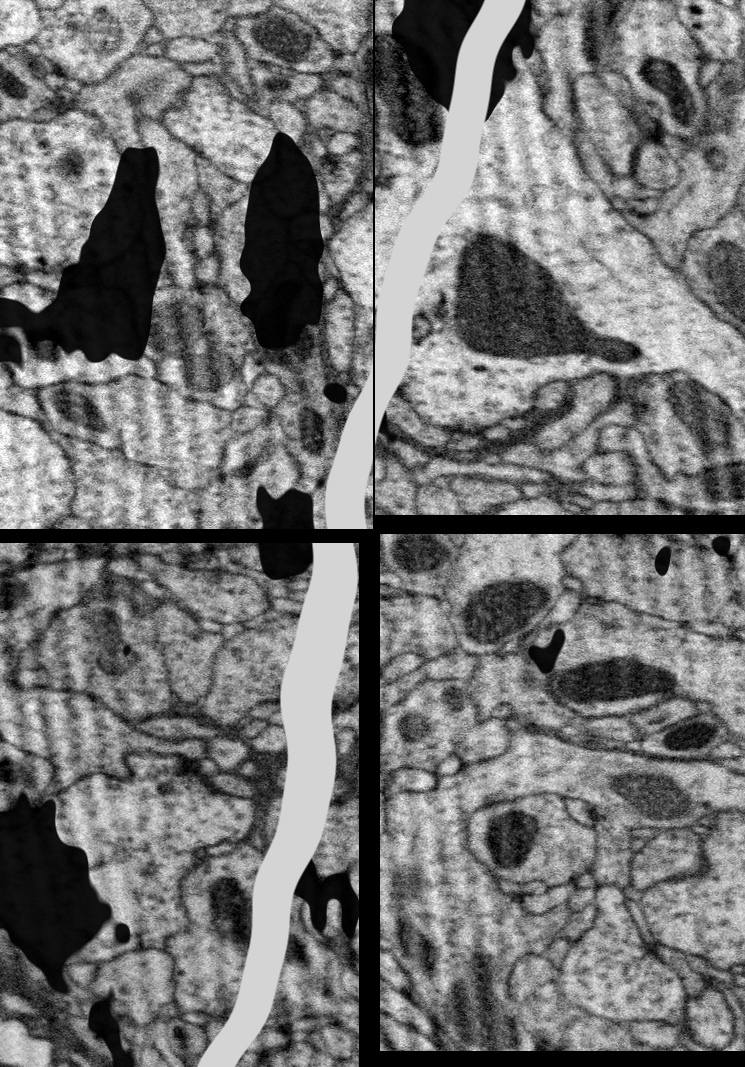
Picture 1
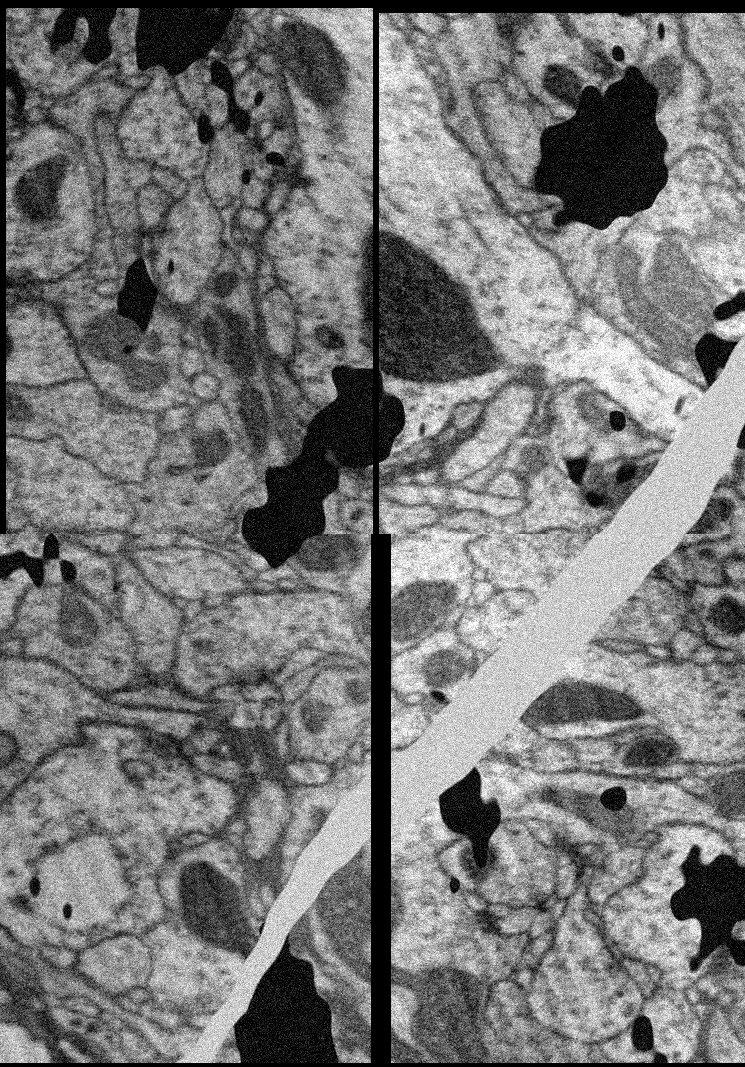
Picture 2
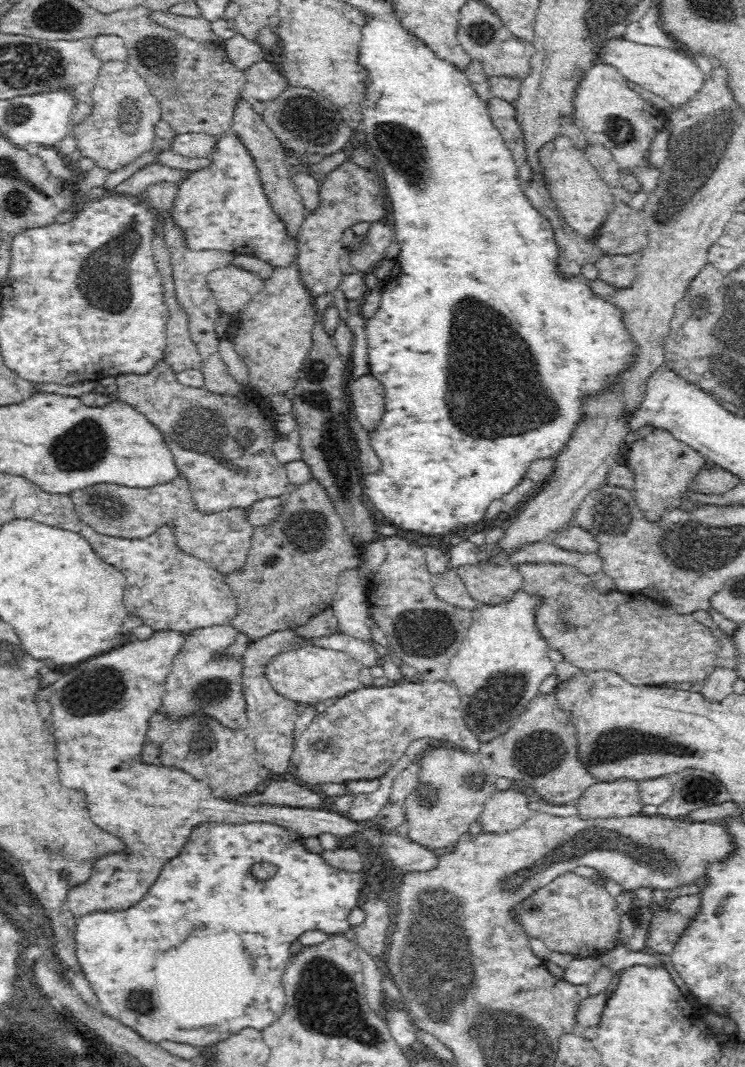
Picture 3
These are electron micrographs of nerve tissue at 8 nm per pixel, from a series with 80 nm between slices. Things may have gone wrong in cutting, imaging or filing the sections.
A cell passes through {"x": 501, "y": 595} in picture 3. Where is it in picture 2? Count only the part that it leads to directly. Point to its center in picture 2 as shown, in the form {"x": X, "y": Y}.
{"x": 397, "y": 520}

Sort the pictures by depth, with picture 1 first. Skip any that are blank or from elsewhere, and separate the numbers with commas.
1, 2, 3

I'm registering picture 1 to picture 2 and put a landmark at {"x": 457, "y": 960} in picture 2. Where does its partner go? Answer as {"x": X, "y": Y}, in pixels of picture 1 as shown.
{"x": 495, "y": 941}

